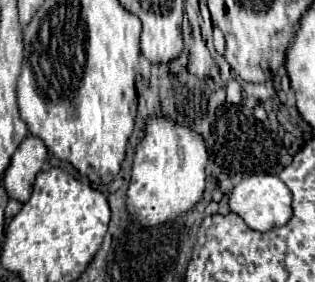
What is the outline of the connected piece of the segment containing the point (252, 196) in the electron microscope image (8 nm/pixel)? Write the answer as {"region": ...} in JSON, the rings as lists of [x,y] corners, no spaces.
{"region":[[[250,175],[240,181],[230,193],[230,209],[240,215],[254,231],[282,227],[292,217],[292,193],[276,175]]]}

